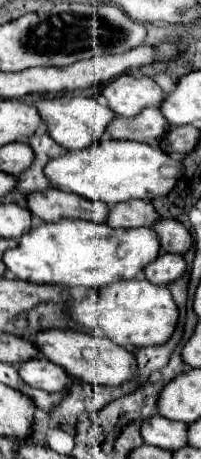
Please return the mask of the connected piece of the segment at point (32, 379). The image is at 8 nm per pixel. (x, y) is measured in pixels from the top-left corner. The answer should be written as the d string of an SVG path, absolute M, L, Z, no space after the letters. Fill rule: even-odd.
M43 356L21 364L19 374L29 386L47 392L67 392L73 386L73 378L61 366L55 366Z

